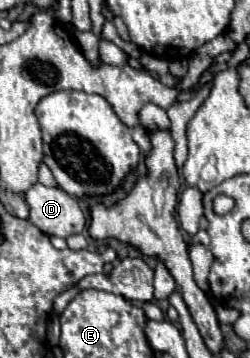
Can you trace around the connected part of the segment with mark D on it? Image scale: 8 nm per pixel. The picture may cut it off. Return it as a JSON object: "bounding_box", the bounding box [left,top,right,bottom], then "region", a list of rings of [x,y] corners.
{"bounding_box":[25,183,87,239],"region":[[[35,183],[25,193],[25,201],[31,209],[29,221],[35,223],[45,235],[67,239],[87,229],[87,217],[79,203],[59,187]]]}

